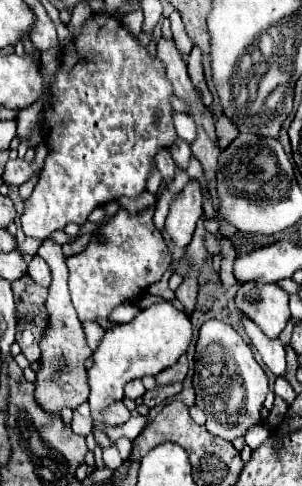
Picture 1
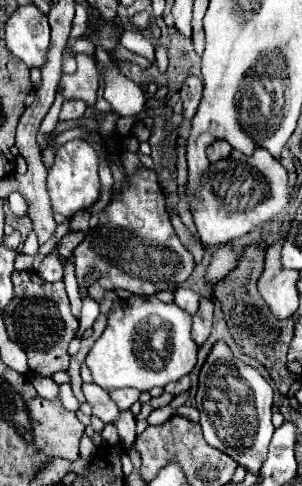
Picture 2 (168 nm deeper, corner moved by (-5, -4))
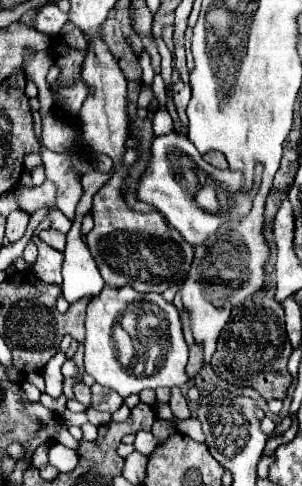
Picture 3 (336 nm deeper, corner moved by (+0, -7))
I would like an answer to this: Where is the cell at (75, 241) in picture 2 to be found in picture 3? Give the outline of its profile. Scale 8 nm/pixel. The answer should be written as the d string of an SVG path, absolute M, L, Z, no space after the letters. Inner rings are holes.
M53 228L41 230L41 232L39 232L39 238L41 238L45 244L53 246L55 250L59 250L59 252L63 252L63 248L65 248L65 234L61 234L61 232L53 230Z

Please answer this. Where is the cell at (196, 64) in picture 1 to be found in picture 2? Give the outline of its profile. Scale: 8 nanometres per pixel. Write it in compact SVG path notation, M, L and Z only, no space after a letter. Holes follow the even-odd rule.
M188 75L182 89L180 89L180 97L184 101L184 127L188 127L188 121L194 117L198 105L200 105L200 97L202 97L202 81L196 75Z

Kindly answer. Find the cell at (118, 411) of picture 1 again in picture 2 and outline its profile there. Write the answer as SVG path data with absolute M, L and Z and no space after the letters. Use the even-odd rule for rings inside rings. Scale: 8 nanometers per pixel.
M84 383L82 385L84 389L84 395L86 395L86 401L90 403L92 407L92 413L102 419L104 423L114 423L118 417L120 417L120 409L118 405L112 401L112 397L100 389L96 383Z

